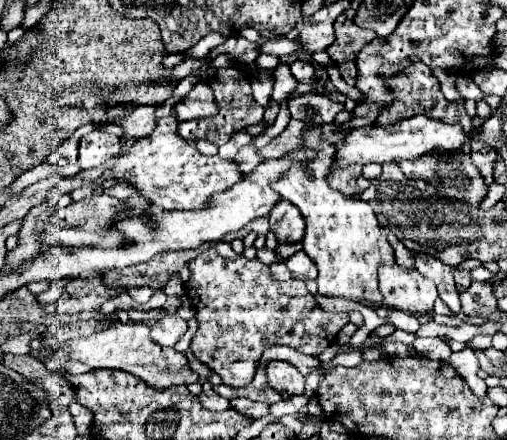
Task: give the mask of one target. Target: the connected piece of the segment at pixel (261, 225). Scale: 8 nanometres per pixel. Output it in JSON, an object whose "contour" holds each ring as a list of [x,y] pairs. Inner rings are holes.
{"contour":[[[280,200],[280,204],[272,208],[270,216],[253,220],[242,230],[226,234],[221,241],[232,243],[236,239],[242,240],[251,230],[258,235],[274,232],[278,244],[298,244],[304,238],[304,218],[300,216],[298,208],[292,208],[292,204],[286,200]]]}

